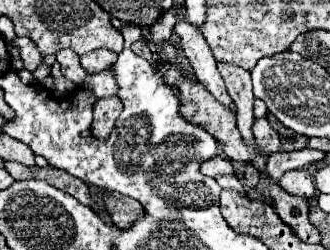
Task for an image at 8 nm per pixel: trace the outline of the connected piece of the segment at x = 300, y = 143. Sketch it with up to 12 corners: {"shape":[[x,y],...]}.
{"shape":[[275,119],[275,129],[281,133],[283,151],[306,148],[308,137],[293,133]]}

